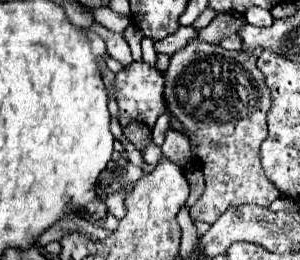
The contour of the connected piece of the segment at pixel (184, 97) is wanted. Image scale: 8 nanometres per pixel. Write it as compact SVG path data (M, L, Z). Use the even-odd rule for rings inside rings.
M191 40L187 48L175 52L171 56L171 64L165 76L165 102L167 114L181 122L183 130L189 134L189 142L193 144L192 156L199 160L201 172L205 176L205 192L191 206L191 218L213 224L227 208L243 206L243 204L259 204L269 206L275 198L279 198L279 190L273 188L271 180L265 176L261 168L259 146L267 138L267 110L271 106L269 92L263 84L263 74L255 64L253 52L233 52L225 50L217 44L209 44L203 40Z

